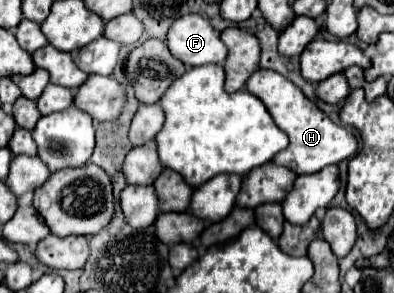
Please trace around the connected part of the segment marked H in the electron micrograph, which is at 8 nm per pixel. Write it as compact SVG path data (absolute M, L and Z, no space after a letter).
M256 70L250 80L246 82L246 90L254 96L258 96L264 106L268 108L270 116L274 118L276 126L280 130L284 130L290 138L290 144L286 150L278 152L274 156L274 164L278 166L286 166L290 170L294 170L296 174L314 174L318 170L322 170L324 166L330 164L338 164L346 158L352 158L358 150L358 140L356 136L346 130L344 126L334 124L312 100L308 100L302 90L298 90L298 86L294 86L294 82L290 82L286 76L274 72L274 70Z

